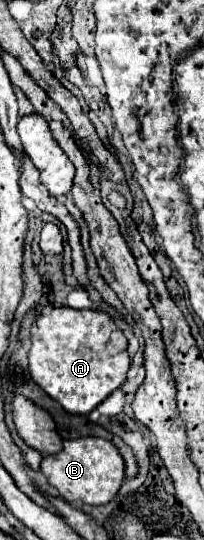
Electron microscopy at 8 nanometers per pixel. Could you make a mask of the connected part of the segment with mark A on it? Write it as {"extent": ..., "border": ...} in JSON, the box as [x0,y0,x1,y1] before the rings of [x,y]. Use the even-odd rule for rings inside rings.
{"extent":[29,307,131,415],"border":[[[59,307],[37,319],[29,351],[31,379],[71,415],[87,415],[125,381],[131,359],[121,329],[101,311]]]}

